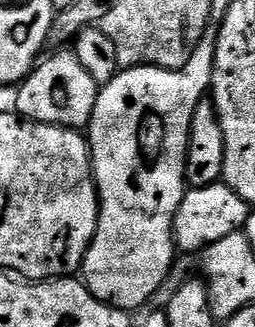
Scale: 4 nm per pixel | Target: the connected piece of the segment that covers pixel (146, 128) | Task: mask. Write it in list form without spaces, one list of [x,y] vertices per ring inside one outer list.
[[[215,27],[207,28],[203,38],[197,43],[193,55],[189,55],[189,63],[180,69],[159,69],[155,65],[139,65],[136,69],[125,69],[116,73],[115,78],[108,85],[102,86],[99,98],[93,107],[93,115],[89,126],[89,148],[91,151],[91,171],[95,174],[95,188],[99,190],[99,222],[95,228],[95,234],[91,240],[91,246],[83,257],[81,266],[81,280],[99,301],[112,305],[114,309],[126,309],[136,311],[152,296],[158,294],[159,288],[167,282],[167,276],[176,264],[177,250],[175,248],[175,216],[177,207],[181,207],[183,194],[187,192],[187,176],[185,175],[185,163],[187,162],[187,140],[191,130],[193,111],[197,103],[204,100],[205,94],[211,87],[213,75],[213,63],[215,62],[215,44],[219,38],[219,30]]]

